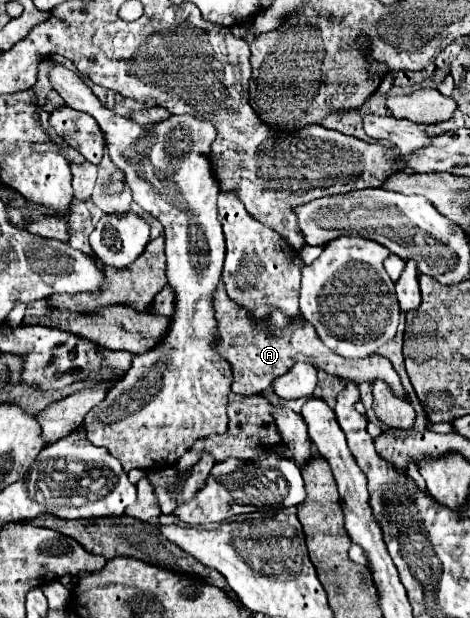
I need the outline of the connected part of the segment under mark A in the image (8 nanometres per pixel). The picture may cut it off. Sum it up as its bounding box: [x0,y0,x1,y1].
[212,281,406,399]

